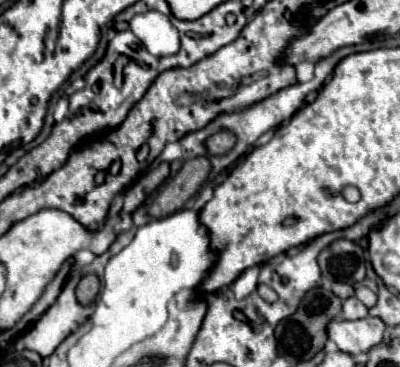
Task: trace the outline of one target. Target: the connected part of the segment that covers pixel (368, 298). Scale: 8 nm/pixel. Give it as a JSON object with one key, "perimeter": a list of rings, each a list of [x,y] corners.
{"perimeter":[[[357,287],[357,289],[355,289],[355,297],[357,297],[363,305],[367,305],[367,307],[373,307],[373,305],[377,303],[377,295],[375,295],[371,289],[367,289],[367,287]]]}

